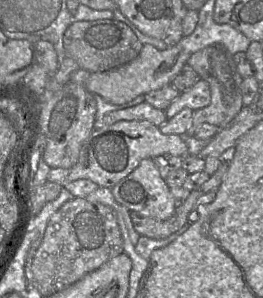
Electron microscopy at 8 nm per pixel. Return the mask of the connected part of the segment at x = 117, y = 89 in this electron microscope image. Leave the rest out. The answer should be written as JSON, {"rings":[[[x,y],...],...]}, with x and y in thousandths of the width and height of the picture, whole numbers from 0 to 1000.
{"rings":[[[548,148],[506,201],[407,238],[346,245],[319,289],[342,312],[380,319],[414,346],[471,349],[529,319],[643,285],[707,215],[719,188],[719,178],[669,151],[605,168],[582,151]]]}

